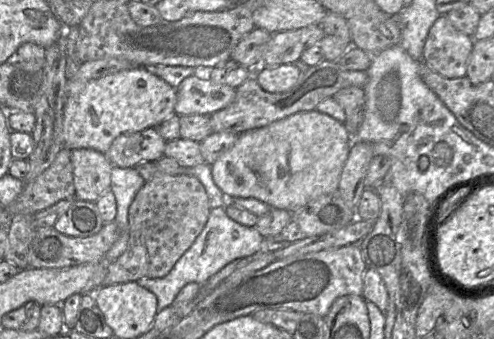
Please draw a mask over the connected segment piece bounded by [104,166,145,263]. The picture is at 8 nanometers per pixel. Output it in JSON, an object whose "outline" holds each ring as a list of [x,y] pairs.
{"outline":[[[112,167],[110,189],[117,202],[117,215],[114,222],[119,228],[119,237],[104,258],[108,263],[113,262],[112,260],[121,255],[127,248],[130,234],[129,207],[144,184],[145,180],[135,167]]]}

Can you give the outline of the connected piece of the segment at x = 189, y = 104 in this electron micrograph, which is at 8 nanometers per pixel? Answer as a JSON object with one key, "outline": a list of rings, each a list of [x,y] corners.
{"outline":[[[191,75],[180,83],[176,93],[176,115],[212,115],[234,101],[236,89]]]}

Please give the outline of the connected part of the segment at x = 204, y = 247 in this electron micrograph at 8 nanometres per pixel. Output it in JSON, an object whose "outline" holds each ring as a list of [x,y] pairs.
{"outline":[[[225,206],[213,208],[200,235],[165,277],[141,278],[137,283],[156,295],[158,310],[163,310],[174,303],[177,294],[188,283],[202,285],[227,264],[261,251],[263,239],[256,227],[248,227],[231,219]]]}

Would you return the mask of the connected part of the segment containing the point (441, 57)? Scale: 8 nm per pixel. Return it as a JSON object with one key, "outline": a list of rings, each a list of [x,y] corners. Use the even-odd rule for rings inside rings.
{"outline":[[[440,15],[426,39],[424,62],[445,78],[465,77],[474,42],[473,37],[457,30],[446,15]]]}

